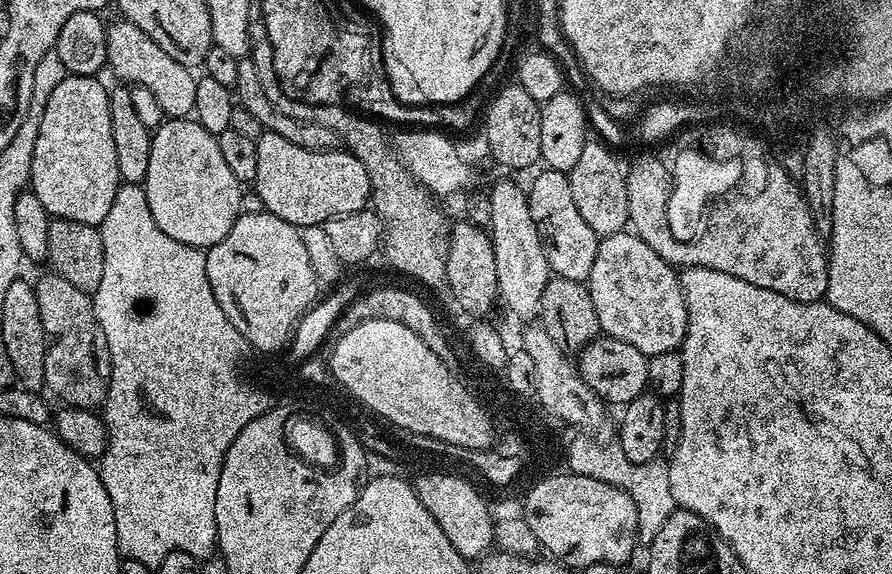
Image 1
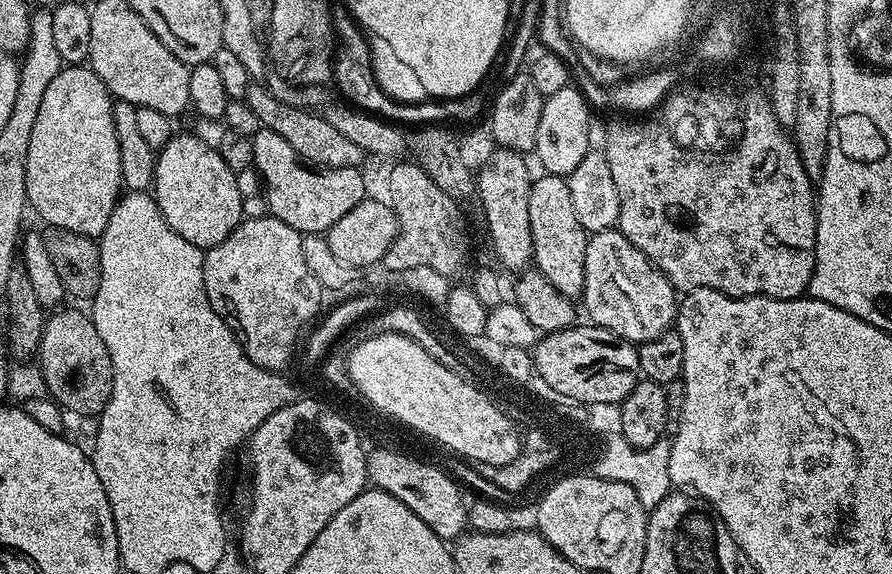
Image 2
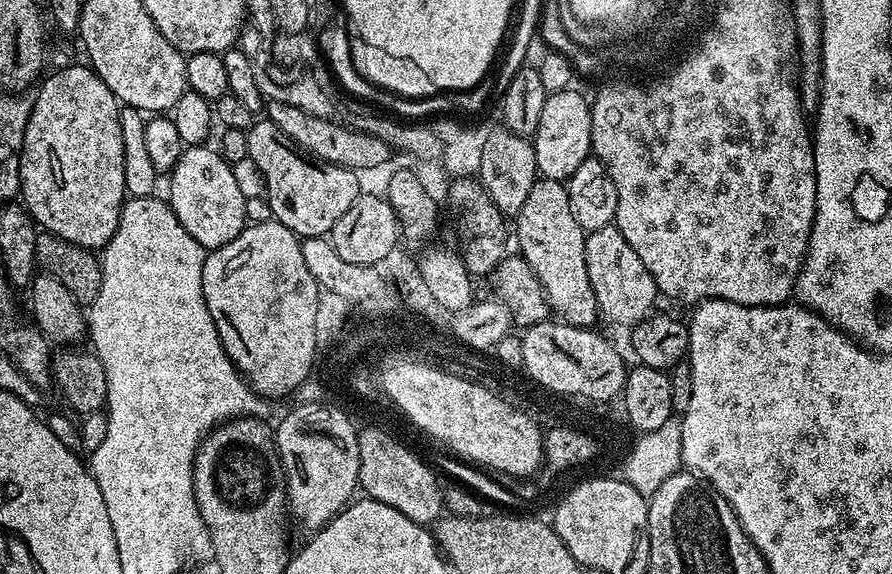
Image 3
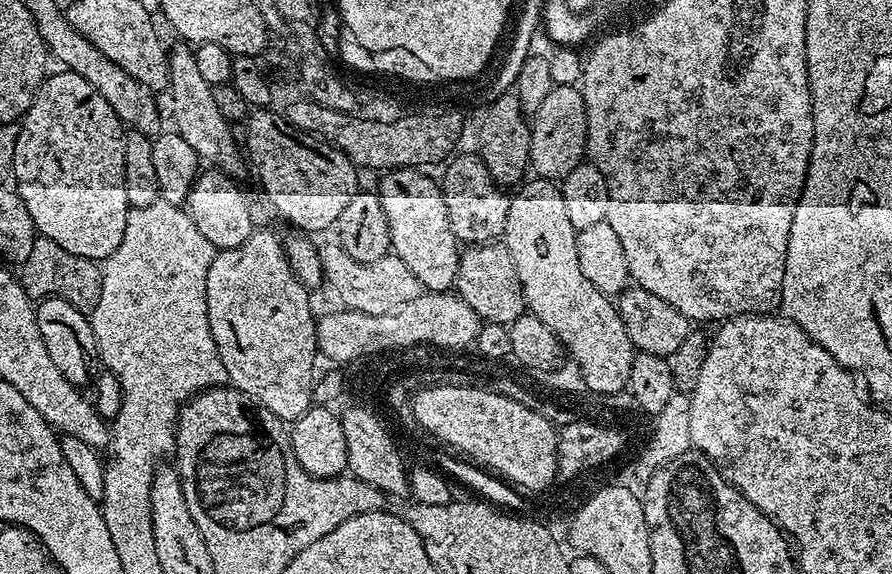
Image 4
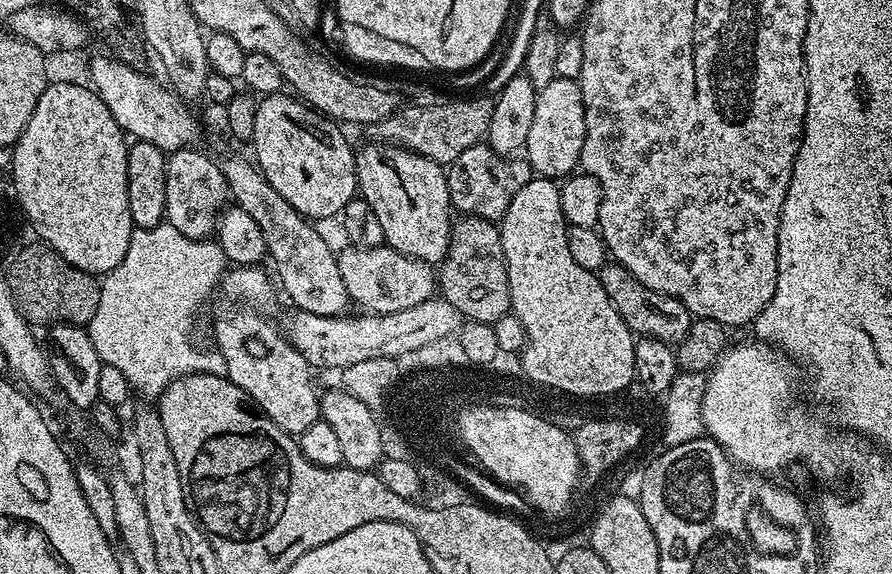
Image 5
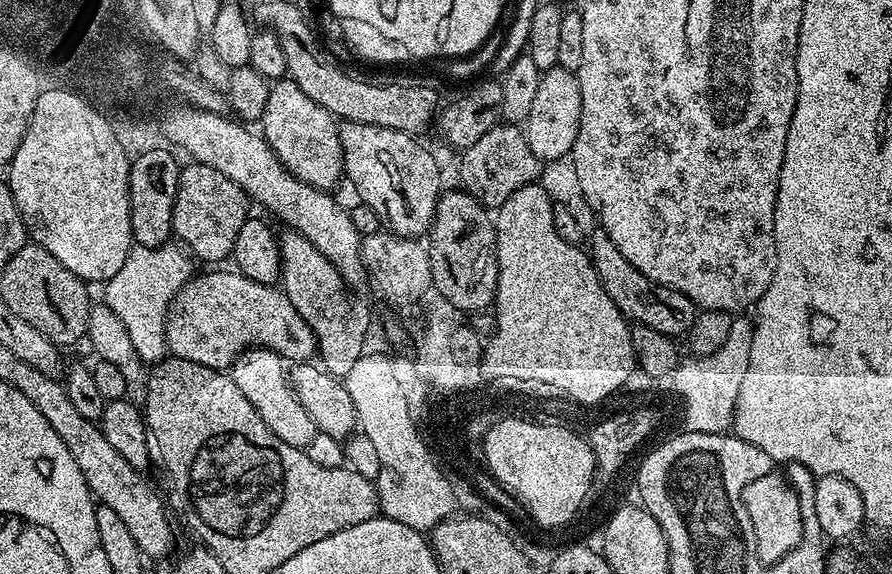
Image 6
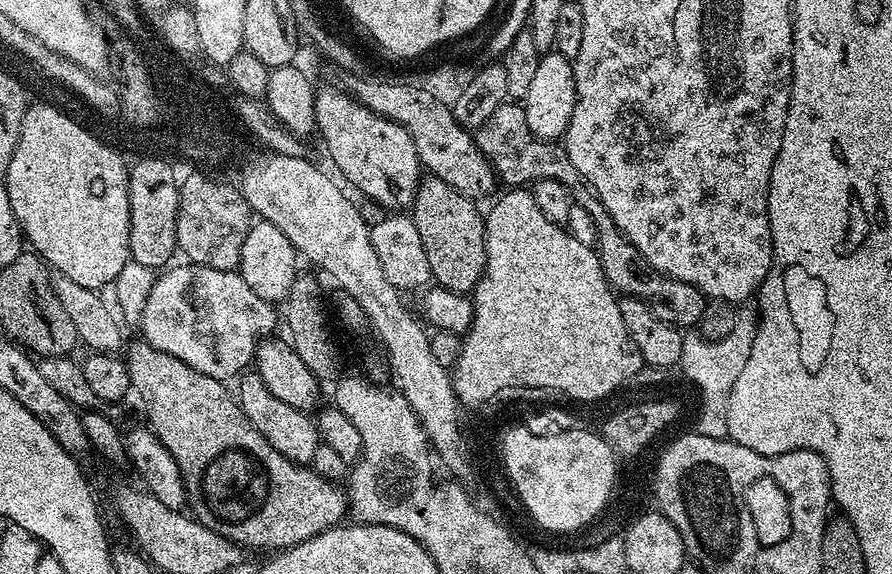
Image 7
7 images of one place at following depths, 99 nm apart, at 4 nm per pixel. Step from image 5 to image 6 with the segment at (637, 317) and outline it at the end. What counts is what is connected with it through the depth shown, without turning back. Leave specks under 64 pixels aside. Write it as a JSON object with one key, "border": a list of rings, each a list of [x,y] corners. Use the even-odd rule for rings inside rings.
{"border":[[[597,226],[590,233],[590,240],[592,240],[590,259],[594,270],[606,290],[606,294],[610,294],[614,306],[618,306],[620,313],[629,321],[650,326],[650,330],[658,330],[673,338],[683,337],[698,313],[694,301],[686,298],[686,294],[682,294],[678,290],[656,284],[650,278],[646,278],[626,259],[622,250],[618,250],[618,246],[614,246],[614,242],[610,242],[610,234],[606,234],[604,228]]]}

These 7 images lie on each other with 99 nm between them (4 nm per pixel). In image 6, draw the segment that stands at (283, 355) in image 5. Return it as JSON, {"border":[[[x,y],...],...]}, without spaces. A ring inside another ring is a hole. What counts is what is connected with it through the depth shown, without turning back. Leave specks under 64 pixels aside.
{"border":[[[248,348],[230,369],[234,386],[246,394],[246,399],[252,403],[254,410],[258,410],[262,422],[266,422],[266,426],[270,426],[270,430],[274,430],[282,442],[290,442],[290,446],[295,448],[307,449],[308,443],[317,433],[314,418],[310,418],[302,402],[298,402],[292,383],[288,380],[288,373],[285,361],[269,348]]]}

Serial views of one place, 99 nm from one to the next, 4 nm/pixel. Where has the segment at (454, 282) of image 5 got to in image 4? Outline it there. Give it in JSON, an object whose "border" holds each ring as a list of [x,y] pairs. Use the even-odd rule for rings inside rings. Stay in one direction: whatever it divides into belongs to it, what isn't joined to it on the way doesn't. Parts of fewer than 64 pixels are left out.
{"border":[[[502,242],[477,244],[461,251],[454,292],[489,324],[510,325],[526,312],[524,287],[518,282],[514,258],[510,258],[510,250]]]}

